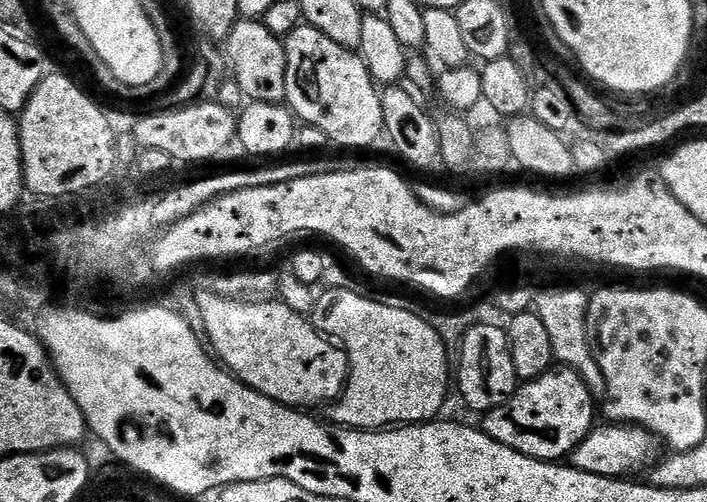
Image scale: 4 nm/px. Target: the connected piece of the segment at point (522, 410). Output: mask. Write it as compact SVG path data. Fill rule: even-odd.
M556 366L536 380L521 383L506 403L483 413L482 430L502 442L502 446L518 450L518 454L560 462L571 457L578 442L592 431L595 416L598 416L598 404L584 379L572 368Z

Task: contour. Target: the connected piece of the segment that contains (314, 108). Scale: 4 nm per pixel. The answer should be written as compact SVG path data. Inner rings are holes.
M299 26L284 40L284 53L286 104L304 124L322 130L322 134L326 134L333 145L341 144L344 148L368 148L376 139L381 139L384 123L378 85L353 49L338 46L338 42L330 42L330 38L322 34L322 30Z

